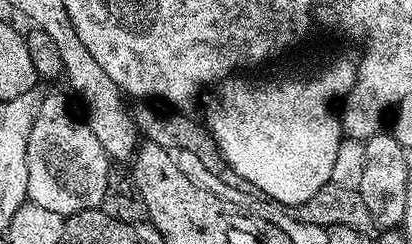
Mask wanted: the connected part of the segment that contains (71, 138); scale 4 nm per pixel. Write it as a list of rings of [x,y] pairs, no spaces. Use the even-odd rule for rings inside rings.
[[[45,95],[36,111],[24,159],[28,164],[28,200],[65,218],[87,208],[100,207],[110,171],[102,142],[94,138],[88,125],[73,112],[62,97]]]

